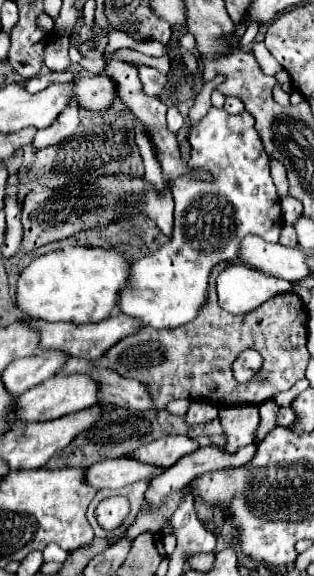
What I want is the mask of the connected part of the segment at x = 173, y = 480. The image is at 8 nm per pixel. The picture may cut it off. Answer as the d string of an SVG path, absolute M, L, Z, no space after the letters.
M251 443L249 447L241 447L241 451L235 451L233 455L229 455L225 447L215 447L215 445L201 447L195 453L181 457L173 467L167 467L161 477L153 479L145 493L145 499L153 505L159 505L169 493L183 489L197 475L205 471L245 465L255 455L255 449L257 449L255 443Z

